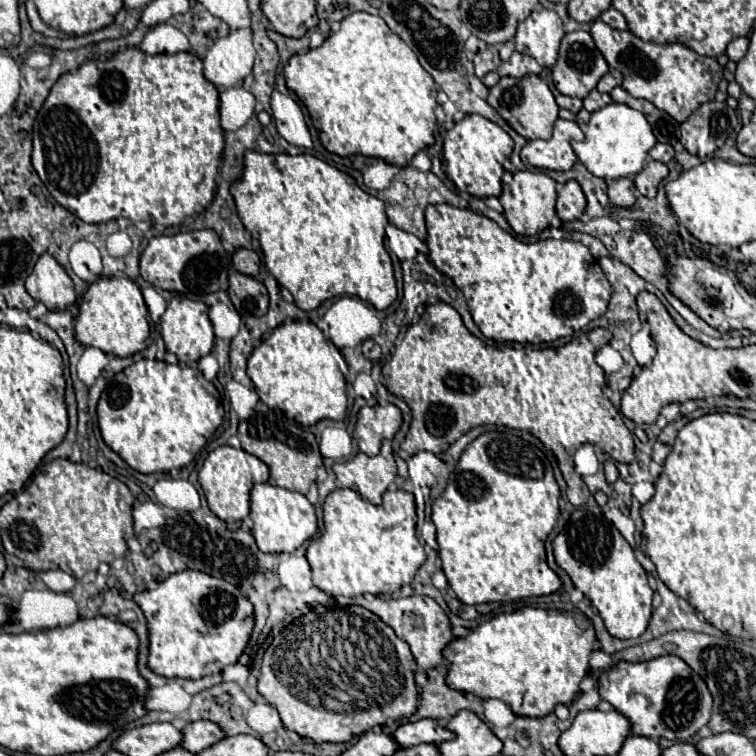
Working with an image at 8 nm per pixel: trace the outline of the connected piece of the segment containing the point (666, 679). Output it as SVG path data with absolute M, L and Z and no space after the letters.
M666 654L644 662L620 660L598 678L598 694L618 714L630 720L630 730L636 736L690 740L702 726L708 724L712 698L704 680L678 656Z

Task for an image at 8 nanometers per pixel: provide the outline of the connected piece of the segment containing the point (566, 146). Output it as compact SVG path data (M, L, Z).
M556 120L554 134L550 140L530 140L522 148L522 162L534 168L566 172L578 160L570 140L582 140L584 134L576 122L570 120Z

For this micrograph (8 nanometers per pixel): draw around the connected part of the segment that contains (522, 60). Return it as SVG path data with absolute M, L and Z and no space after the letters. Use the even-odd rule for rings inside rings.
M514 52L510 60L500 64L498 74L520 78L520 76L526 76L526 74L542 74L542 66L534 58L530 58L526 54L520 54L520 52Z

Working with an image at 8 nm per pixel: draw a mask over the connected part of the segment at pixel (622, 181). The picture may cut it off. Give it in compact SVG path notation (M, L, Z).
M618 178L618 180L610 182L610 186L608 186L608 196L610 196L610 202L612 202L614 206L630 208L630 206L636 202L634 182L632 182L630 178Z

